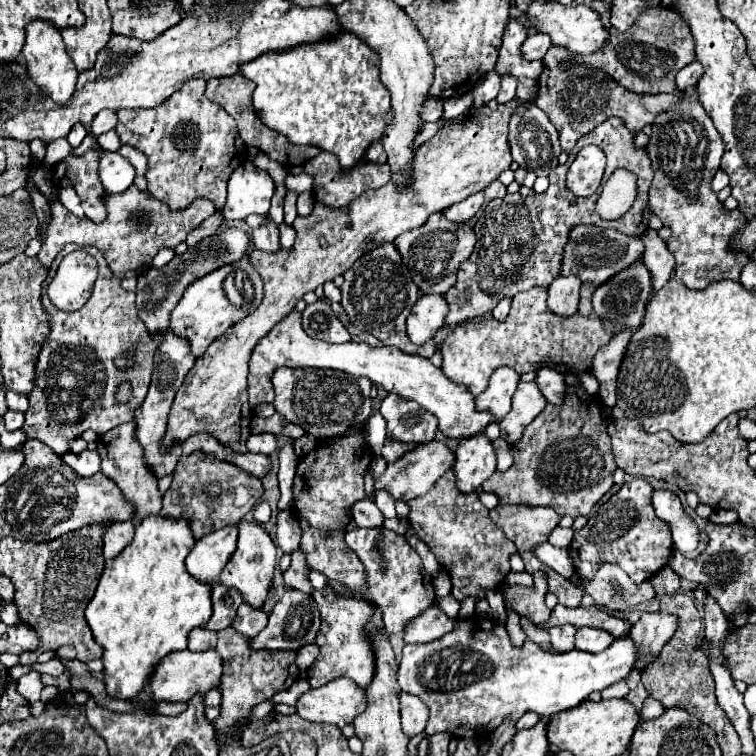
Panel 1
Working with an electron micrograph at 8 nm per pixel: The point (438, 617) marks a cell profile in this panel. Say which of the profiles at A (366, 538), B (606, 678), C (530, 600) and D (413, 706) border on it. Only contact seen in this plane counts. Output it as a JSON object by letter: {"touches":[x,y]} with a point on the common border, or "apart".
{"A":{"touches":[417,616]},"B":{"touches":[435,640]},"C":"apart","D":"apart"}

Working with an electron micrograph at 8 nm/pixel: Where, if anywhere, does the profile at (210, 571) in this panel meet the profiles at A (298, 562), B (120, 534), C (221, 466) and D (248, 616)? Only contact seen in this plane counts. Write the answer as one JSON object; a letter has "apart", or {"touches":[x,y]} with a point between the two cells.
{"A":"apart","B":"apart","C":{"touches":[216,530]},"D":"apart"}

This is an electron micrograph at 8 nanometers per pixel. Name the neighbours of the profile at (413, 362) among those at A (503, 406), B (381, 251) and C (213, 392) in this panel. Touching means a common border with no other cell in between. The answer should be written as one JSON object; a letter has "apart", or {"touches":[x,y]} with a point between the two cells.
{"A":{"touches":[485,409]},"B":{"touches":[406,352]},"C":{"touches":[251,354]}}

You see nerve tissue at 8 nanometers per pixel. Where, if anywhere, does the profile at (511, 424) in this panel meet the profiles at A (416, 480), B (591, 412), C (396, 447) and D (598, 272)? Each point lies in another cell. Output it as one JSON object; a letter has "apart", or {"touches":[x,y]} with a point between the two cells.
{"A":"apart","B":{"touches":[528,424]},"C":"apart","D":"apart"}

